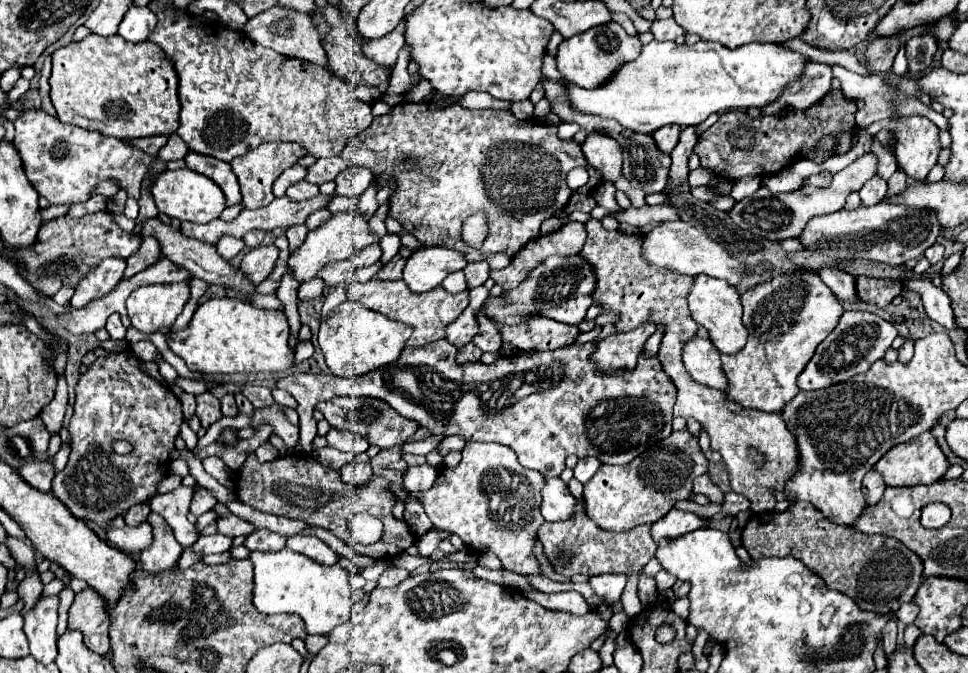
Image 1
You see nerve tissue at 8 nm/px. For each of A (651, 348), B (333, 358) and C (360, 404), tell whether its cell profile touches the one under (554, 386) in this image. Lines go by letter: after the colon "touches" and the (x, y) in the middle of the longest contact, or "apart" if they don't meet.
A: touches (648, 357)
B: touches (368, 371)
C: touches (373, 397)

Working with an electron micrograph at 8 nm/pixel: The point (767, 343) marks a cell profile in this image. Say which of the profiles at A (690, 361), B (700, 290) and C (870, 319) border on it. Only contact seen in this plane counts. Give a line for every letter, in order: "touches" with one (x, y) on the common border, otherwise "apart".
A: touches (723, 371)
B: touches (743, 325)
C: touches (815, 350)

